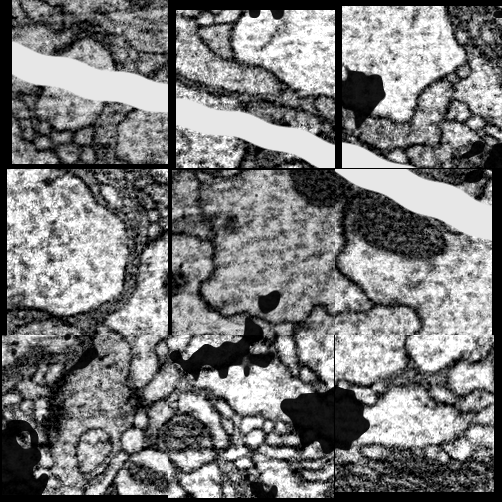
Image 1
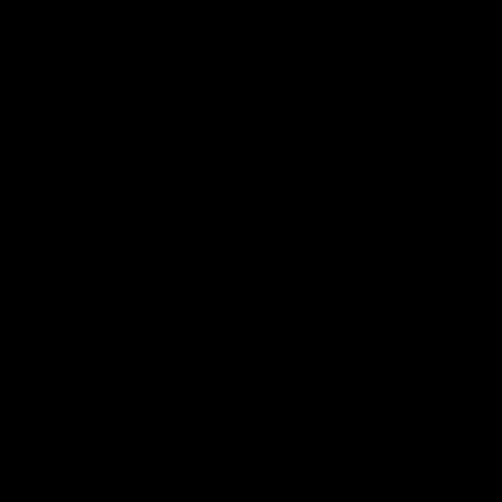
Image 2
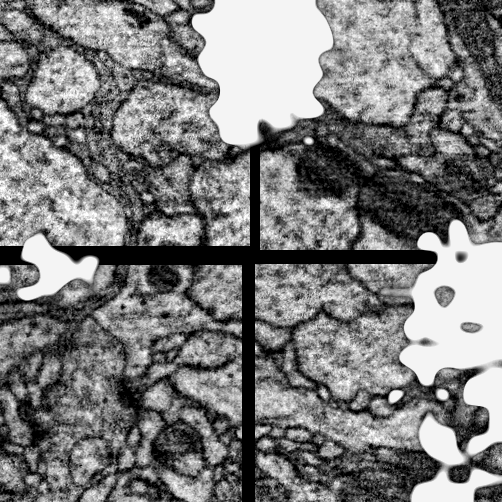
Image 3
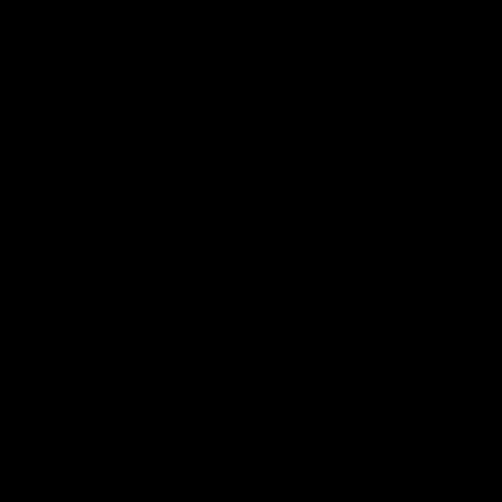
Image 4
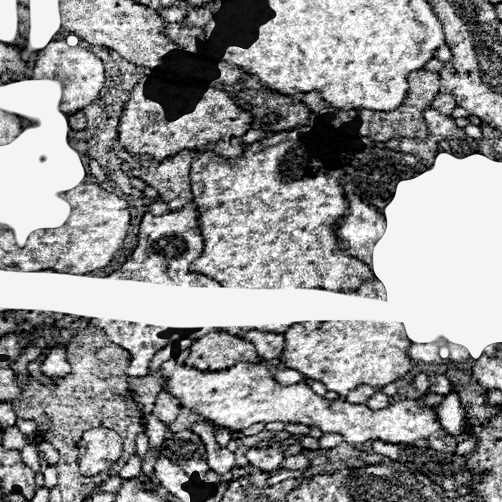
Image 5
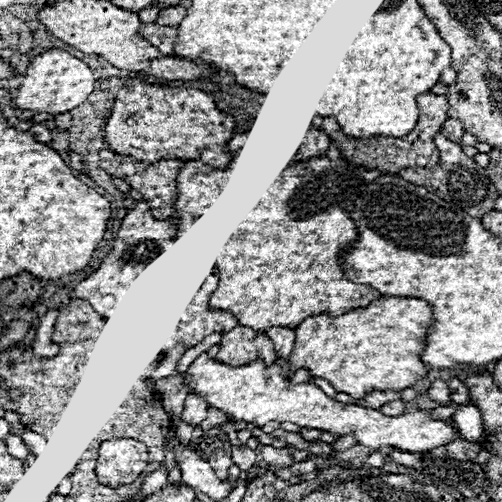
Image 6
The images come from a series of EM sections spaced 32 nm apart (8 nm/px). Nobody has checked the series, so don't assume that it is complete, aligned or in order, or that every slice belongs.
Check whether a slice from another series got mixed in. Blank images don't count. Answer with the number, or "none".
none

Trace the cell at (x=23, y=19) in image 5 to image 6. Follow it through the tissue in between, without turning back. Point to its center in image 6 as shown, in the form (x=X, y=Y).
(x=14, y=32)

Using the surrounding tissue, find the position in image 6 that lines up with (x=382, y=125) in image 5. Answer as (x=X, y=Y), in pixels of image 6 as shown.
(x=397, y=154)

